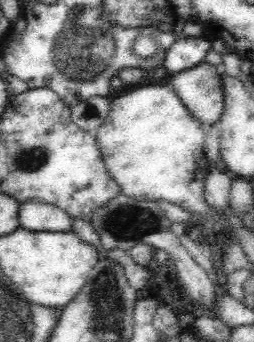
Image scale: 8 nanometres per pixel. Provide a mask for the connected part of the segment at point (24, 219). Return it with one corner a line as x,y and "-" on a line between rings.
41,200
21,202
18,208
18,219
21,228
35,232
71,231
72,217
61,208

